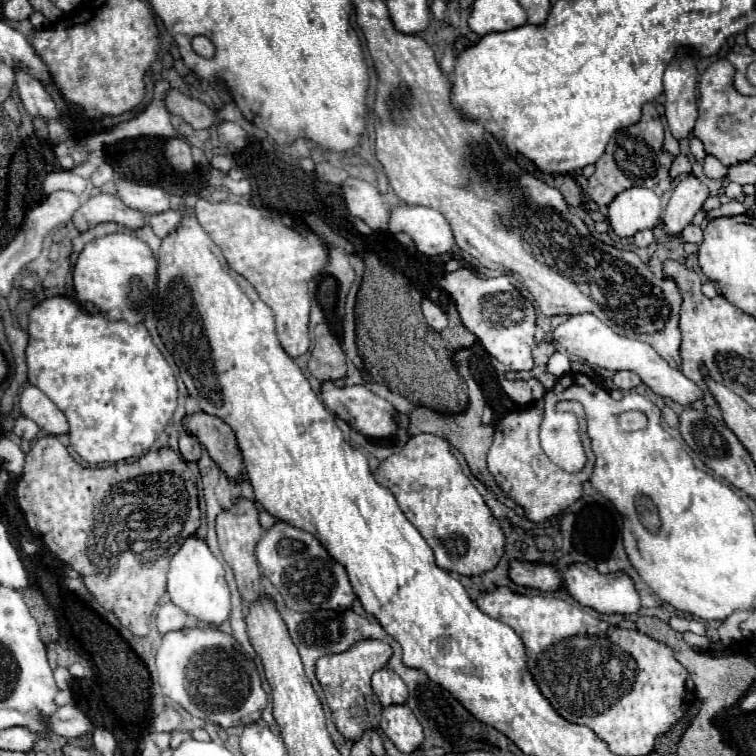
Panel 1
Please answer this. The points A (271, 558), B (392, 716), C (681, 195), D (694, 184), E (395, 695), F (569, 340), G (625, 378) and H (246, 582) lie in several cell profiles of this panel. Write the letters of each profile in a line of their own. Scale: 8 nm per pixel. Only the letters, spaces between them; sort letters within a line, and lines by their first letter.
A
B
C D
E
F
G
H

